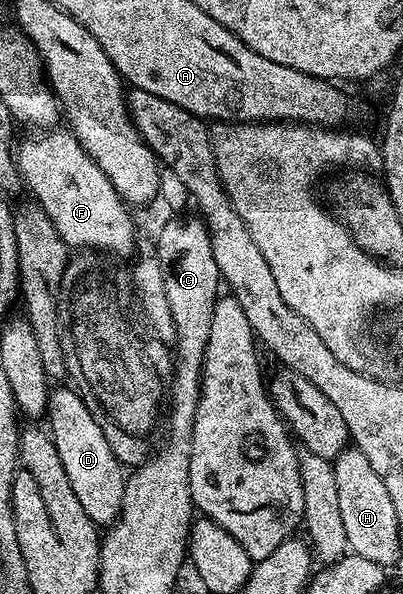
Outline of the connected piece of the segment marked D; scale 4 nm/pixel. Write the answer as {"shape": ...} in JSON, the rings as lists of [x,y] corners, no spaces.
{"shape":[[[52,388],[51,398],[47,400],[46,420],[51,420],[49,432],[57,447],[57,455],[61,458],[61,467],[65,467],[65,475],[69,475],[69,484],[73,492],[85,507],[85,515],[94,521],[96,526],[110,526],[119,517],[121,499],[123,498],[124,466],[113,455],[113,447],[105,439],[105,431],[97,427],[97,419],[89,415],[89,407],[74,388]]]}

